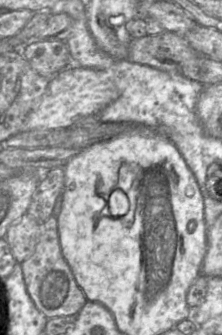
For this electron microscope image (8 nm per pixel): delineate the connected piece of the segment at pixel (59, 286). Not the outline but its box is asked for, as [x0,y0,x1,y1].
[21,216,86,319]

